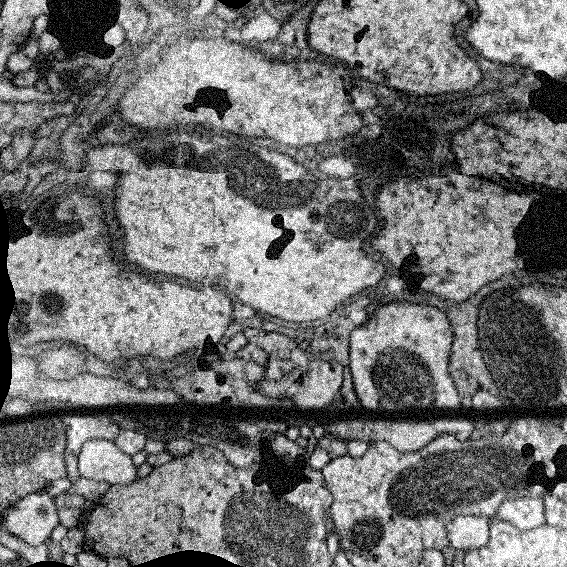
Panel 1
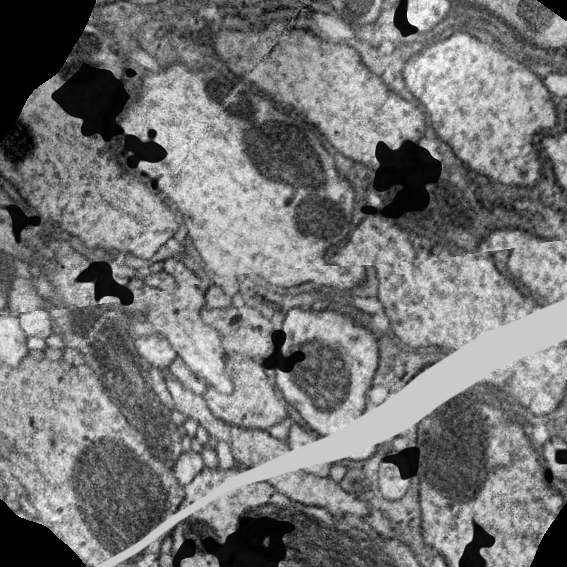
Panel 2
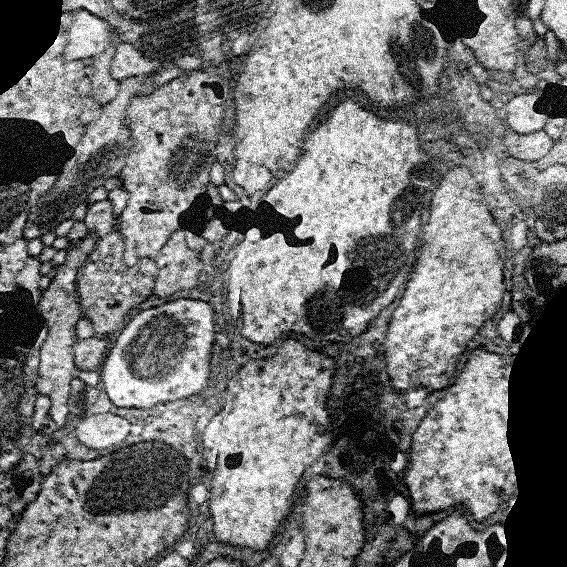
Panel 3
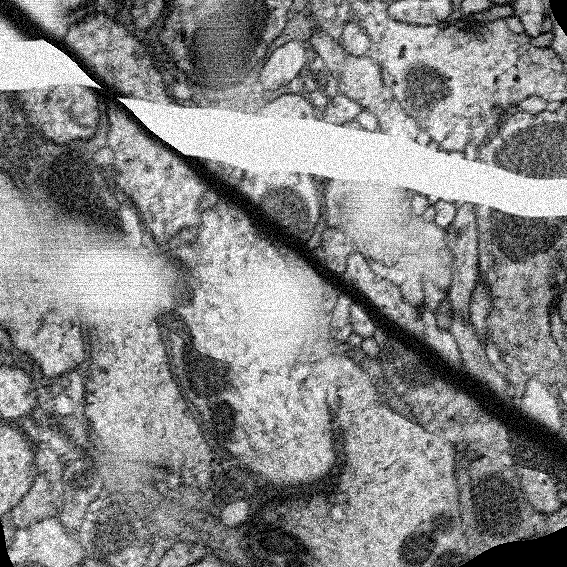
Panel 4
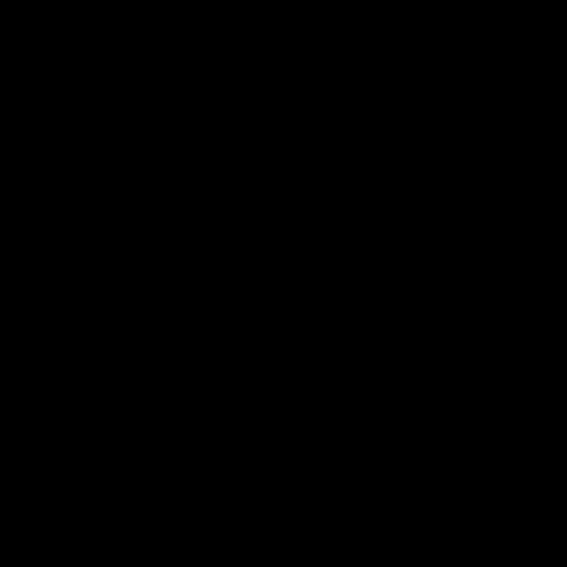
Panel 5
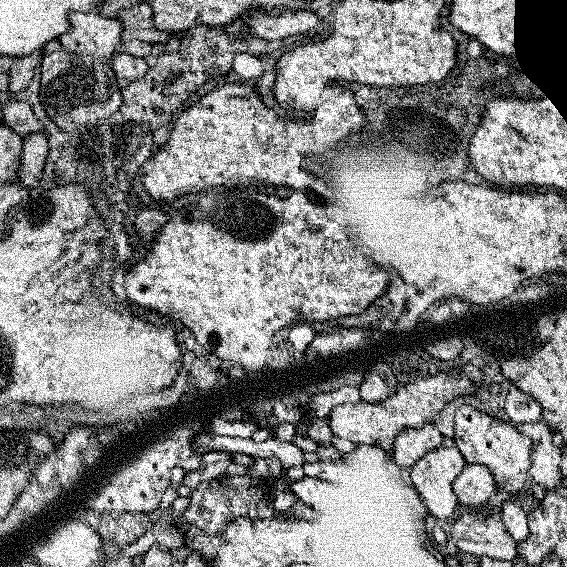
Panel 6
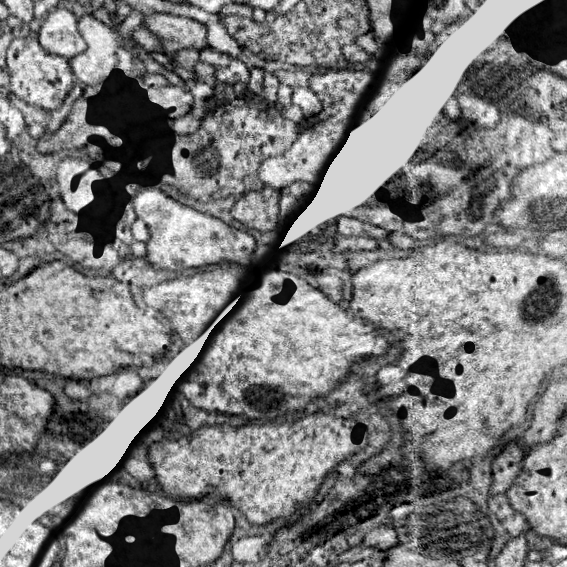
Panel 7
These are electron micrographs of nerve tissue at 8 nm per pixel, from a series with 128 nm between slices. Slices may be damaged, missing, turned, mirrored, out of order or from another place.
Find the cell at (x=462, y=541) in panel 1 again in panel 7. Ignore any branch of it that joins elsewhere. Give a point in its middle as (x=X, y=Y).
(x=90, y=67)

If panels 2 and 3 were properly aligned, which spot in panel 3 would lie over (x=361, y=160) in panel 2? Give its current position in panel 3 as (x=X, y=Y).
(x=395, y=324)

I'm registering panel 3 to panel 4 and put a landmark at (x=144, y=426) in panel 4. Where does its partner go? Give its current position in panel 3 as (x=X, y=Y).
(x=460, y=268)

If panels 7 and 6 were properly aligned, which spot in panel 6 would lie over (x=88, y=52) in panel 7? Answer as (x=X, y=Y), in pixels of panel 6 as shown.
(x=445, y=477)

